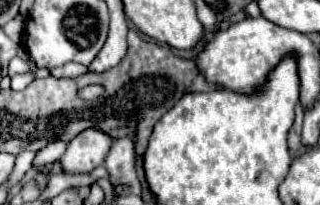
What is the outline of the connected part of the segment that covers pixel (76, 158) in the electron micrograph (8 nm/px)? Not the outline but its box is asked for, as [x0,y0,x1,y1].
[62,129,112,173]

